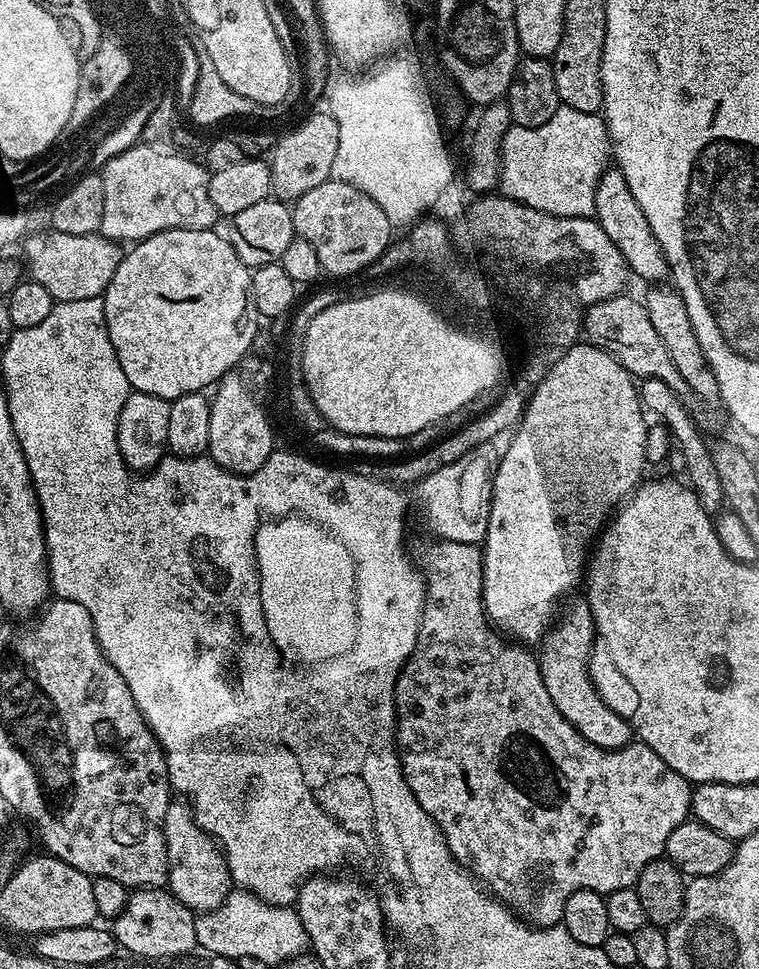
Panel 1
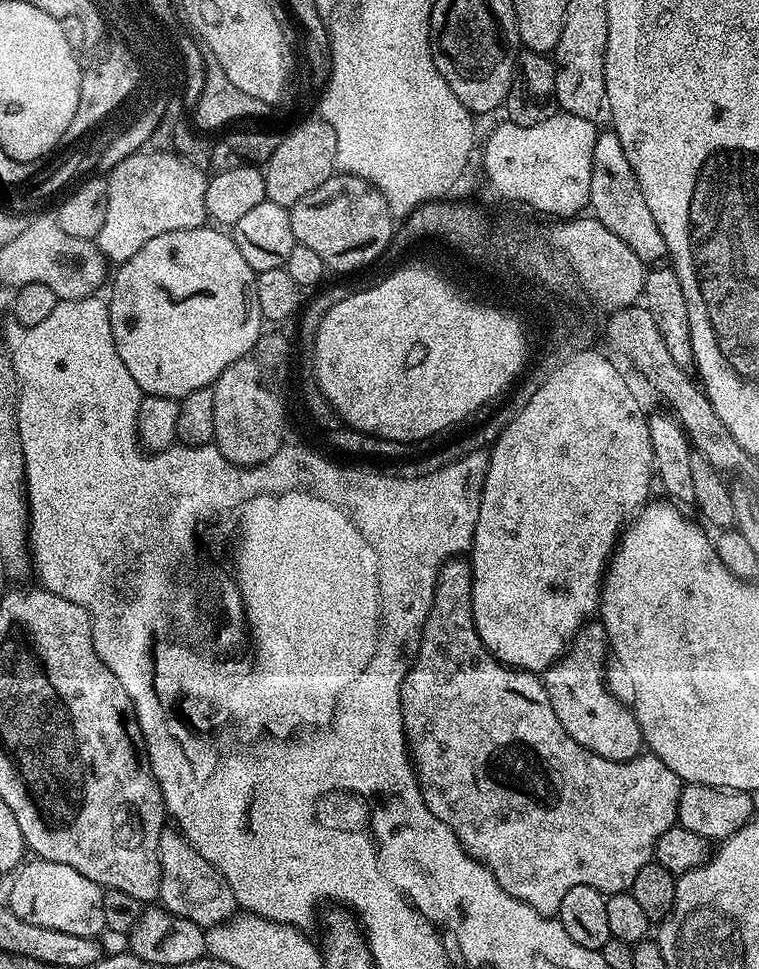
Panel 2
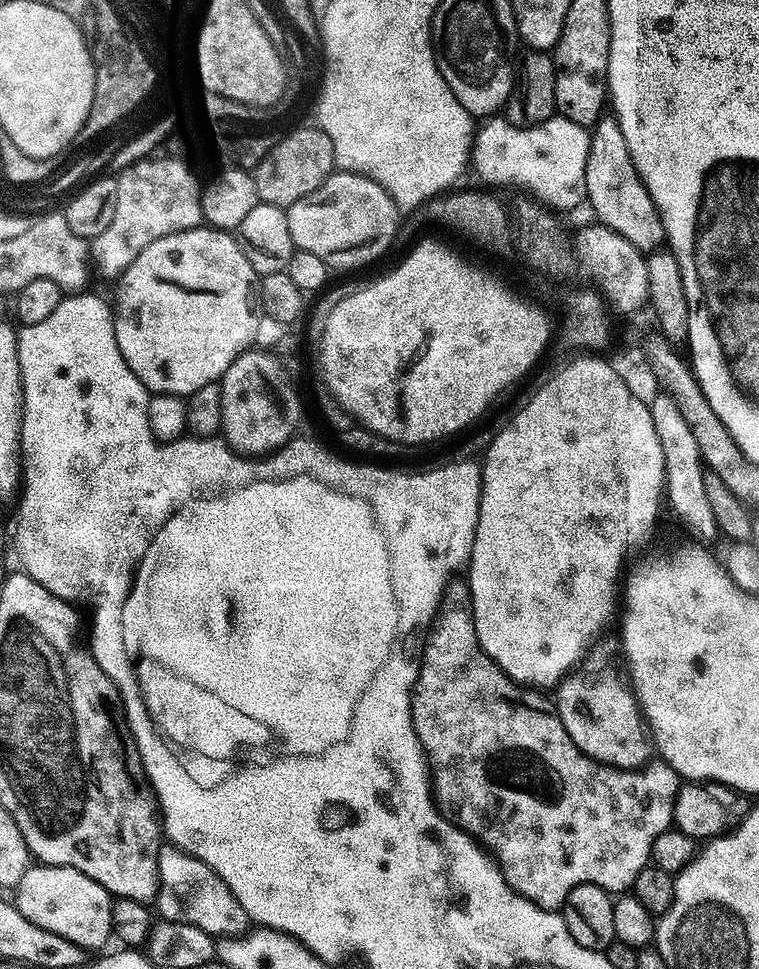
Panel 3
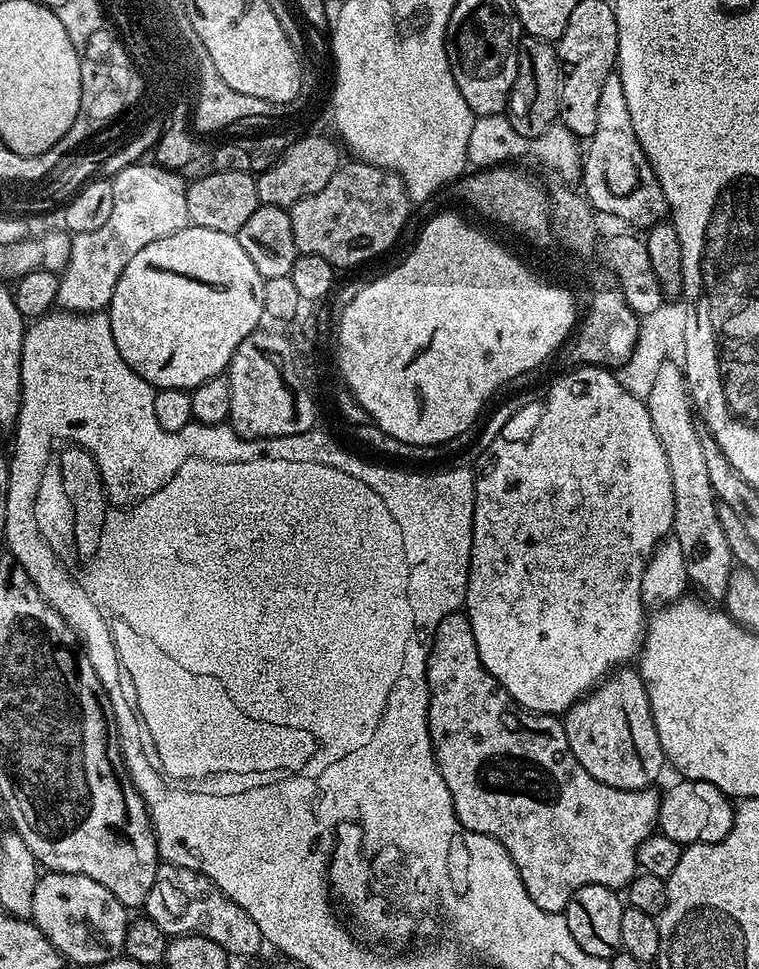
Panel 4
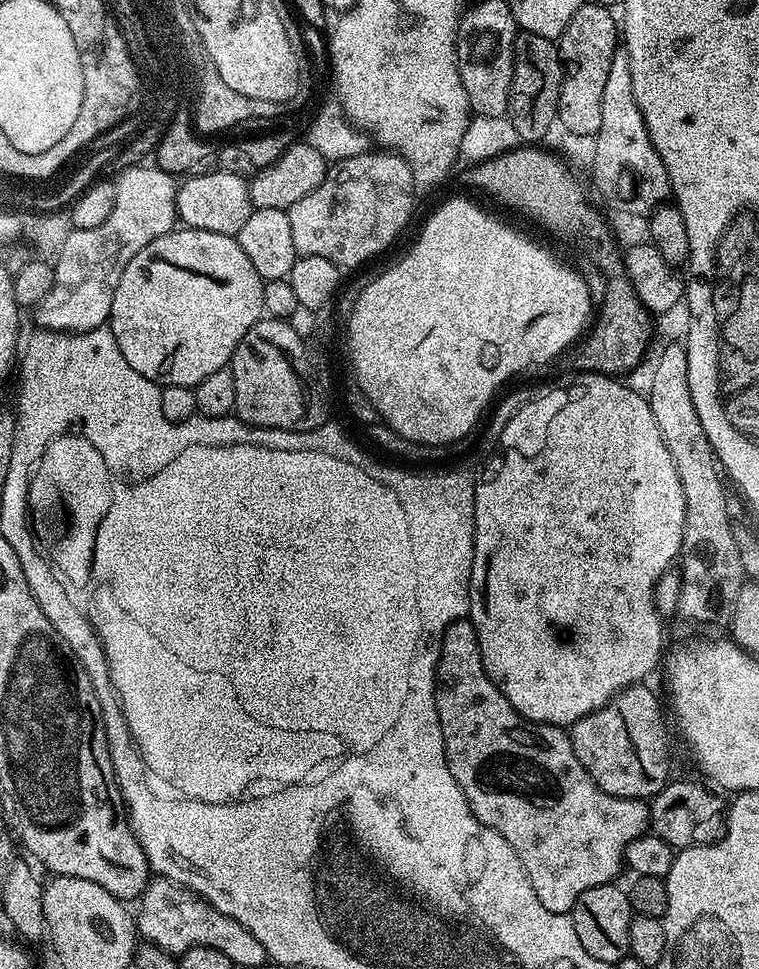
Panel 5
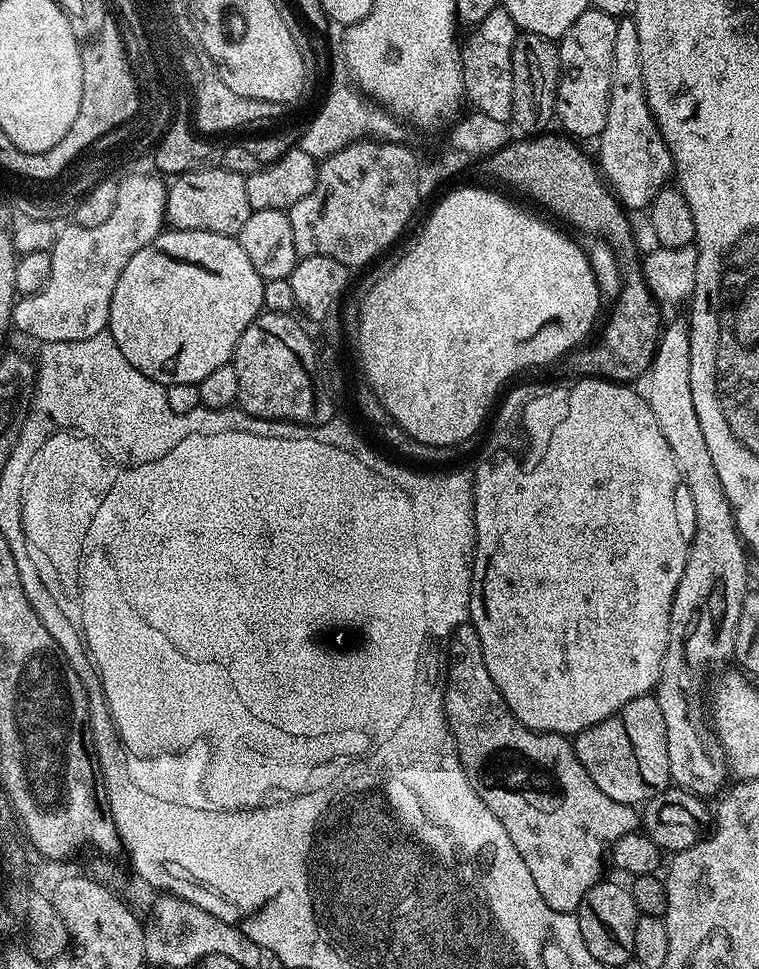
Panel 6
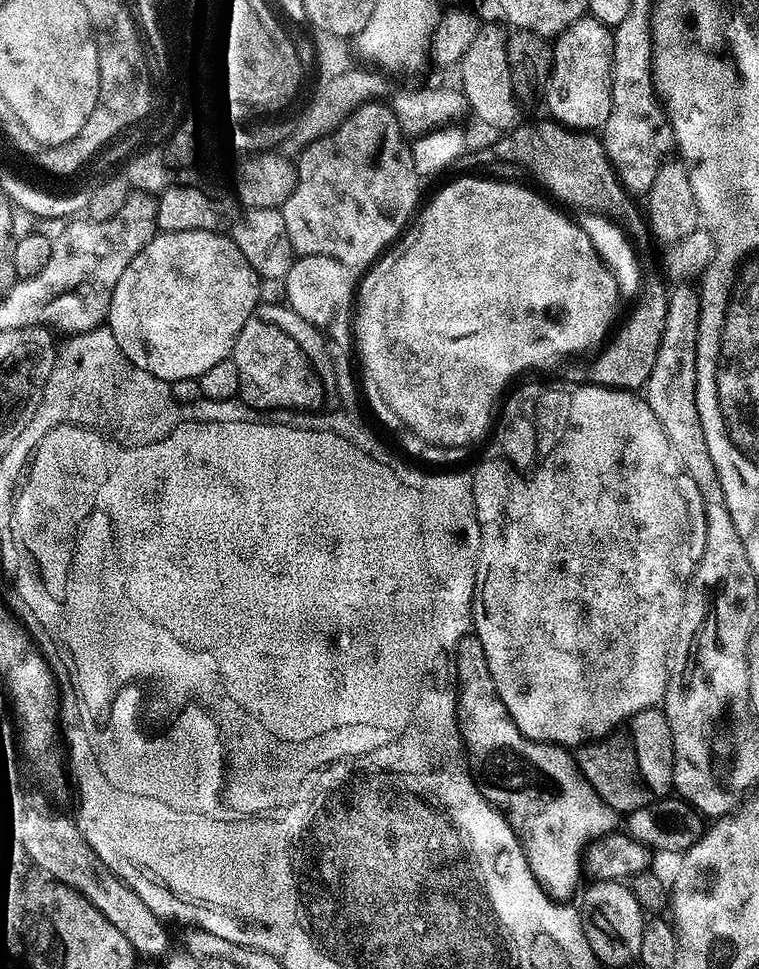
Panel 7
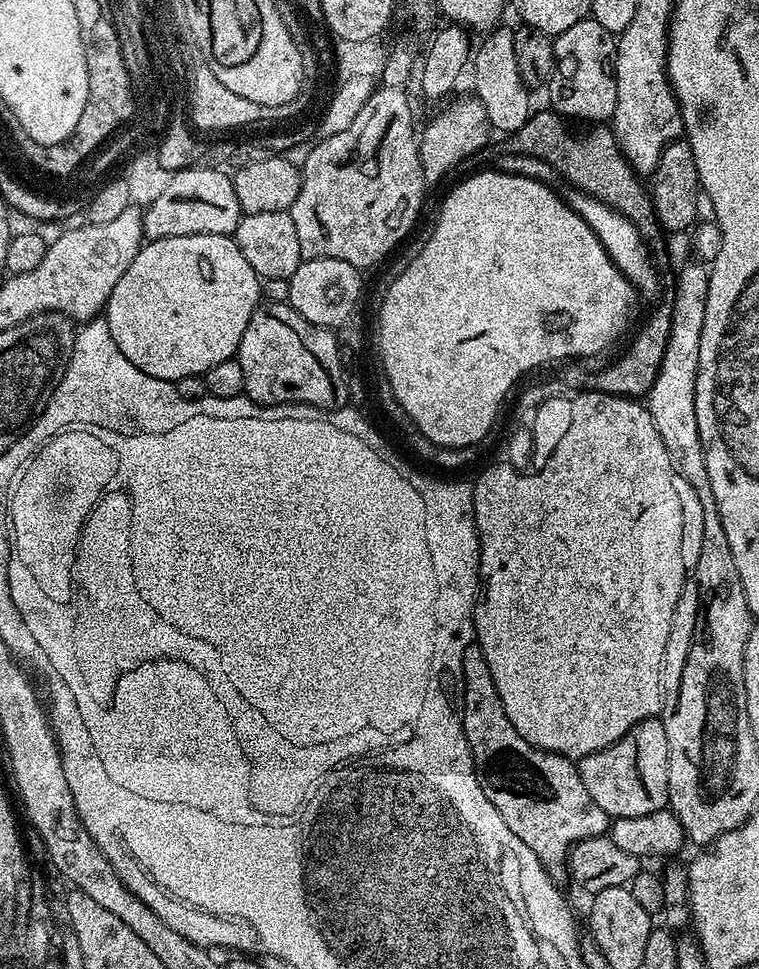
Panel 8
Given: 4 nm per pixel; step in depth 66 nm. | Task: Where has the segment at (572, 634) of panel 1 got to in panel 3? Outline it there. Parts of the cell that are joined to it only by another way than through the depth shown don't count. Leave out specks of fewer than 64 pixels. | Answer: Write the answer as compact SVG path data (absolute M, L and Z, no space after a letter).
M599 648L583 661L578 671L562 680L555 689L554 711L562 726L566 726L566 734L570 734L574 746L578 746L578 750L582 750L589 759L606 768L612 768L612 762L620 762L620 770L638 770L638 762L642 762L640 758L648 756L644 743L650 739L650 733L647 727L638 730L636 715L641 711L634 710L640 708L635 691L622 672L620 677L607 650Z

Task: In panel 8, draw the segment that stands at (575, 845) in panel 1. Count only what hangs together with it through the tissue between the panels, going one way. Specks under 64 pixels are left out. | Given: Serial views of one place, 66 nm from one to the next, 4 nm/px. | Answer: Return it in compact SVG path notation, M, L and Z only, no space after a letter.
M472 642L463 649L460 675L464 733L476 763L479 791L494 802L506 826L534 850L549 876L565 875L572 845L591 836L605 835L610 828L610 817L590 798L586 786L582 786L579 767L573 761L557 752L535 748L514 730L510 718L506 718L502 698L498 698L494 678L490 678L490 666L486 666L486 654L482 654L479 644Z

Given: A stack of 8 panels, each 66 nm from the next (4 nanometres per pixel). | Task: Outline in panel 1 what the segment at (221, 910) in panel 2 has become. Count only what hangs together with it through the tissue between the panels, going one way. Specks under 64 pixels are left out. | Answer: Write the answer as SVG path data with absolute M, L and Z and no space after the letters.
M180 798L169 803L164 819L164 841L168 855L167 891L176 896L178 902L191 908L193 913L203 914L220 909L234 888L228 858L219 843L197 826L191 803Z

